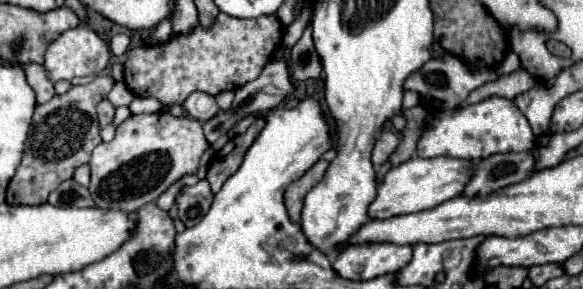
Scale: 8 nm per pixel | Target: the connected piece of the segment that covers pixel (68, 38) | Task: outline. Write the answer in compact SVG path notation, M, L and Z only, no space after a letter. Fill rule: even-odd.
M77 26L67 32L63 32L45 52L45 68L47 76L53 82L59 80L71 80L75 76L89 76L89 74L99 74L107 64L109 64L111 52L109 46L89 28L89 26Z

